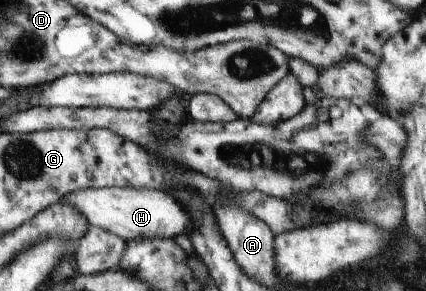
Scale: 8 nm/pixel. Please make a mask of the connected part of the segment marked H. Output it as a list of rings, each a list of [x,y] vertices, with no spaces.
[[[104,187],[101,189],[80,189],[64,195],[60,200],[76,207],[87,220],[88,225],[103,228],[125,241],[130,239],[173,239],[190,230],[190,218],[182,206],[166,192],[148,188]]]

